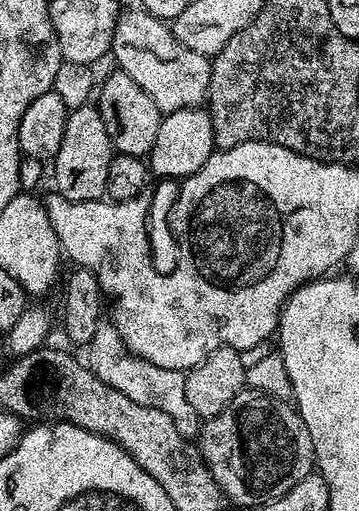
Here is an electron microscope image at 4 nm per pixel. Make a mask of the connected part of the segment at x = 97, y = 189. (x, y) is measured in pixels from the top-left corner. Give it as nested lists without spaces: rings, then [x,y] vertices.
[[[89,103],[71,110],[65,119],[65,130],[62,134],[61,147],[54,158],[56,165],[55,192],[61,193],[71,201],[98,201],[106,194],[106,175],[110,172],[110,159],[114,156],[112,140],[106,131],[106,123],[102,123],[102,115],[95,104]]]

